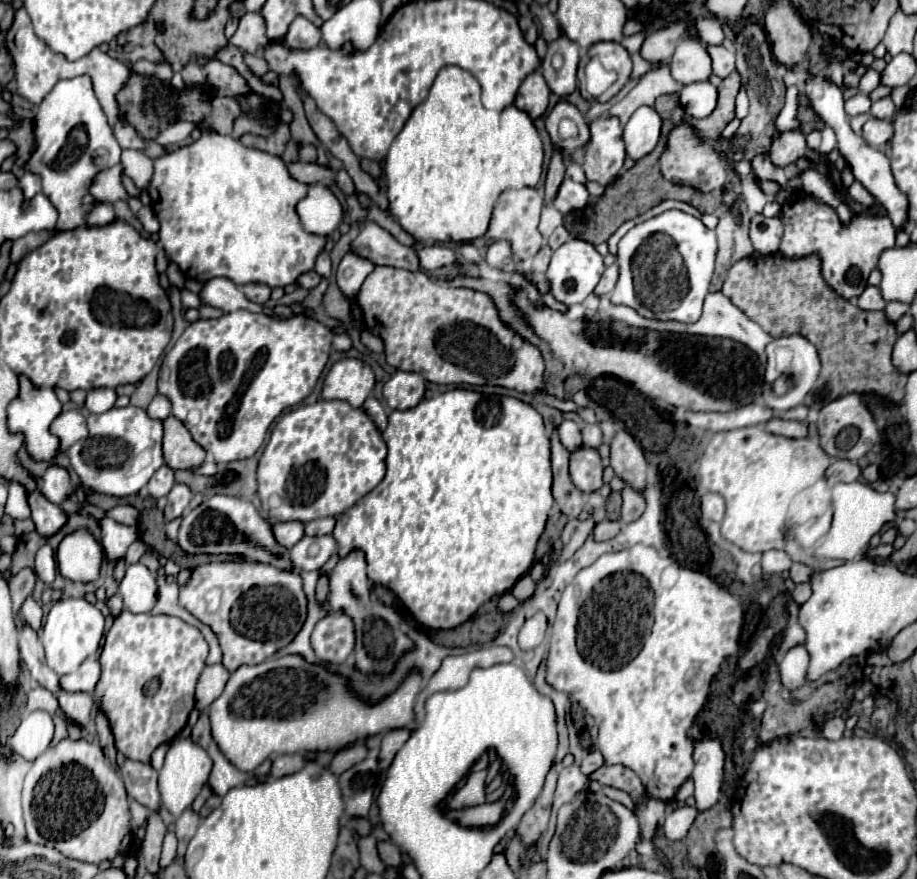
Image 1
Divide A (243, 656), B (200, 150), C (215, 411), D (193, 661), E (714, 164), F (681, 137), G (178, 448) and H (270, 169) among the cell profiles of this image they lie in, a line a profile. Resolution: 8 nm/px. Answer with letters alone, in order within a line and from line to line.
A
B H
C
D
E F
G

